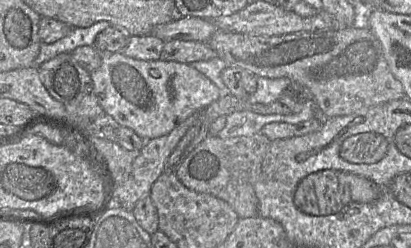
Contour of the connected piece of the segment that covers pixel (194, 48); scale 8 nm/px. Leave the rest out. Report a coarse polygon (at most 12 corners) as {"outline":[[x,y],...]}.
{"outline":[[164,42],[159,60],[191,64],[216,57],[204,42]]}

